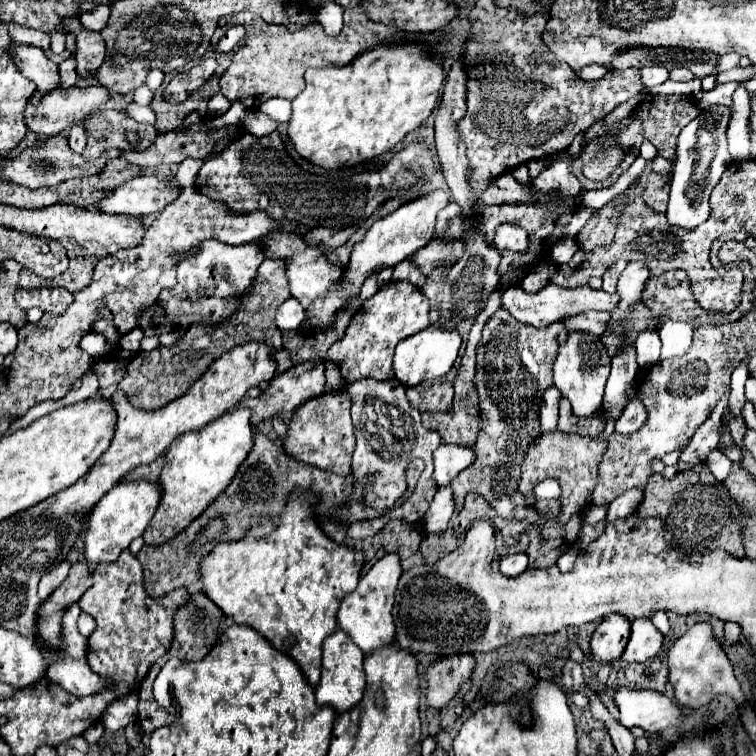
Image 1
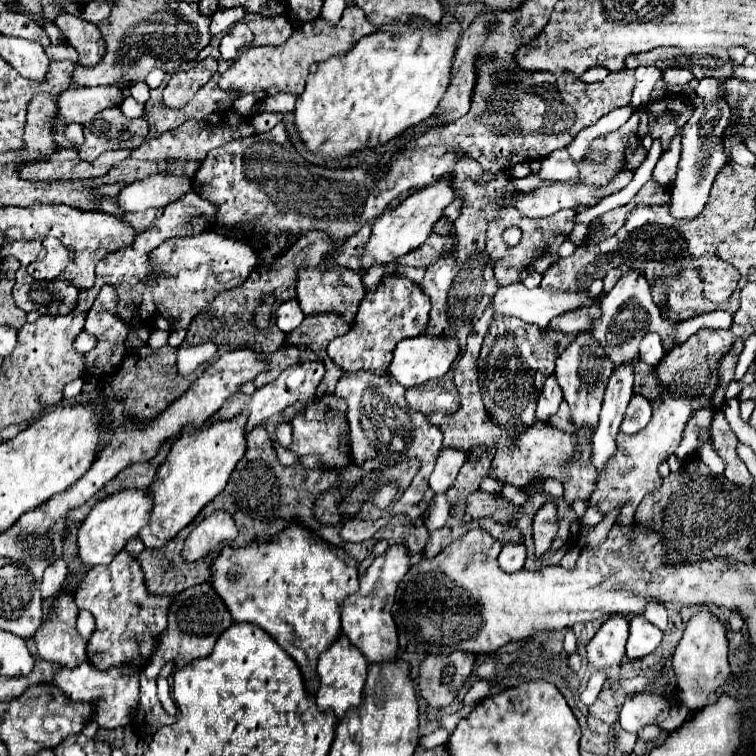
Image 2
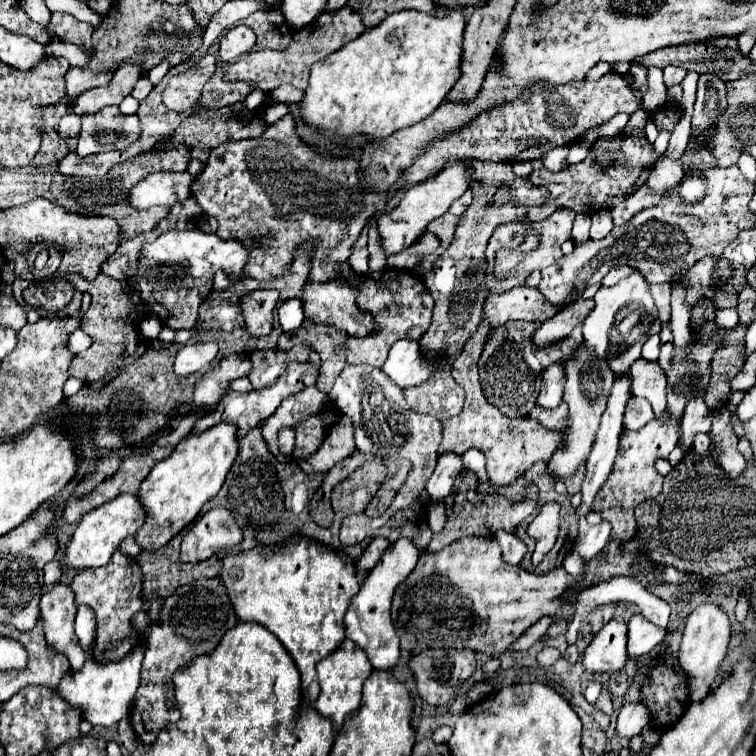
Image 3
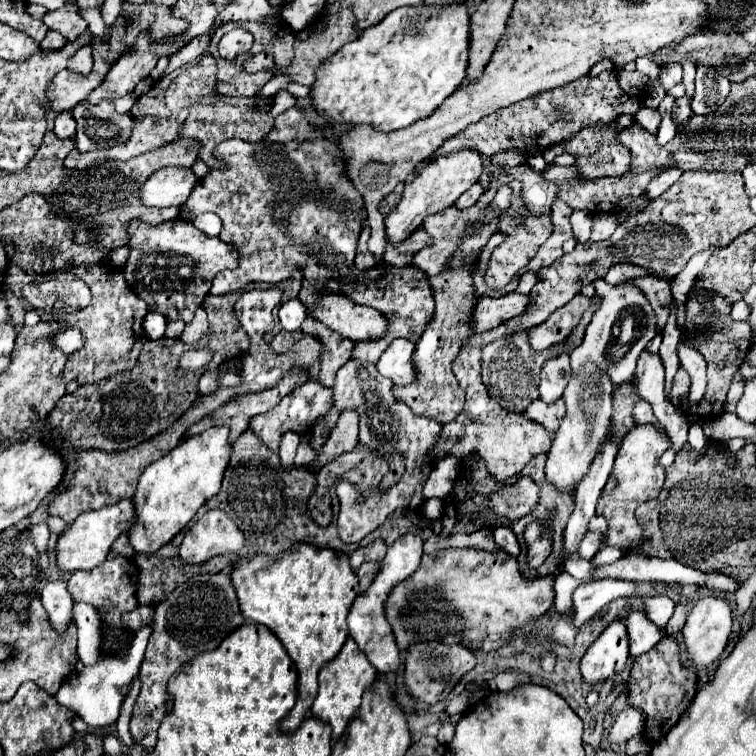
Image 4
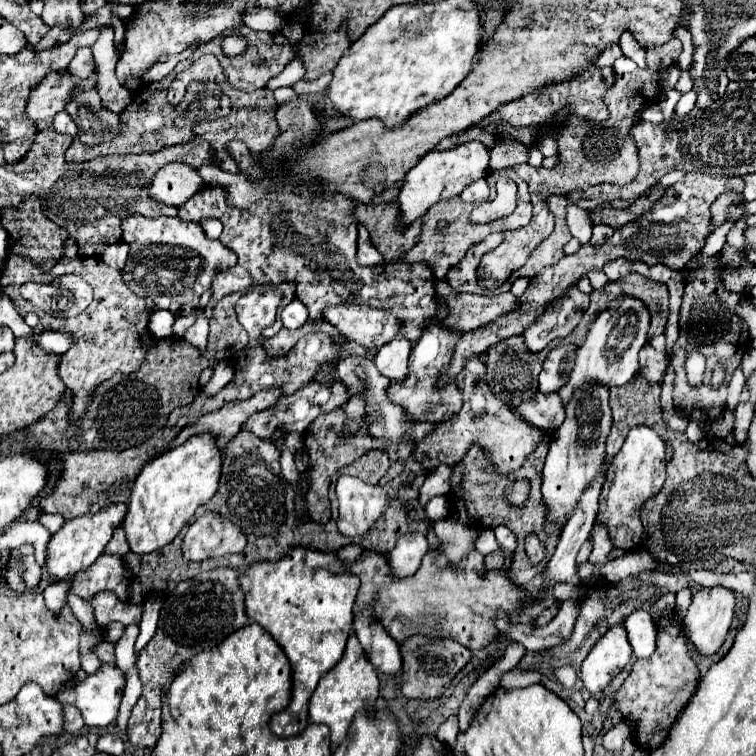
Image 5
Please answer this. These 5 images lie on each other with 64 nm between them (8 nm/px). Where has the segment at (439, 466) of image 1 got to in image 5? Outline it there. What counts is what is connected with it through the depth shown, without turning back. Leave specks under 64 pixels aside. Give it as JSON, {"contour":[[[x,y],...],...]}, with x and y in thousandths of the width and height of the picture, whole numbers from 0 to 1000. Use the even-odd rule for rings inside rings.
{"contour":[[[582,614],[582,619],[577,619],[574,624],[569,624],[569,630],[561,635],[561,640],[558,640],[558,646],[556,646],[556,659],[553,659],[553,664],[556,664],[558,669],[563,669],[563,664],[566,664],[569,659],[593,653],[593,651],[595,651],[595,640],[593,640],[595,630],[598,630],[598,616],[587,616],[587,614]]]}

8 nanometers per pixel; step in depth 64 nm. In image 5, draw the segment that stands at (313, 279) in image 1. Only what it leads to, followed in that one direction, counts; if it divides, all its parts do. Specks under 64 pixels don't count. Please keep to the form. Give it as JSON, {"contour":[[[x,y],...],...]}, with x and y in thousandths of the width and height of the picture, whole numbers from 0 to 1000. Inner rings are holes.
{"contour":[[[471,402],[431,407],[429,423],[479,460],[503,460],[532,437],[529,426],[513,410],[497,410]]]}

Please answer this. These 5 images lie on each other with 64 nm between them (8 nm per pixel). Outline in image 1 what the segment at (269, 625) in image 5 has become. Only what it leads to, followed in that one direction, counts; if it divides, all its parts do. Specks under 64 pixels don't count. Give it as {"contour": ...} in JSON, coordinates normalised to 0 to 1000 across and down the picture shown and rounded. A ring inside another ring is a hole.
{"contour":[[[392,651],[392,656],[381,659],[381,672],[376,672],[376,683],[370,683],[368,690],[349,688],[349,693],[331,698],[320,714],[288,717],[265,743],[267,783],[283,794],[296,815],[307,817],[310,825],[331,828],[344,836],[365,860],[389,870],[405,892],[426,881],[426,849],[447,831],[444,810],[450,794],[474,775],[476,754],[484,743],[479,730],[447,720],[426,704],[418,677],[413,677],[418,667],[413,651]]]}

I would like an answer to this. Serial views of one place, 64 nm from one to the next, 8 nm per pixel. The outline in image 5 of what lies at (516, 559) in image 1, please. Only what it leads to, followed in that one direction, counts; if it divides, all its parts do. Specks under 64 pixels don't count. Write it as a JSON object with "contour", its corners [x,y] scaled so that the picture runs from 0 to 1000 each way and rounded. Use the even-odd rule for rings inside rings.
{"contour":[[[656,696],[653,698],[653,706],[656,706],[656,714],[664,722],[664,728],[672,728],[672,730],[680,730],[683,728],[683,709],[680,709],[680,704],[675,698]]]}

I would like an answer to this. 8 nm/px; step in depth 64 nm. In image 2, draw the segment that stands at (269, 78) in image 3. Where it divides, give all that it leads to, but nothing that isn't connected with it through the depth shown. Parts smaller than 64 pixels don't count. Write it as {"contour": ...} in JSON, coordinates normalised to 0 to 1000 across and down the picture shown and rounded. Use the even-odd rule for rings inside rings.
{"contour":[[[466,5],[458,8],[455,21],[447,34],[434,34],[426,24],[410,26],[405,32],[397,32],[389,37],[386,48],[373,58],[373,61],[331,61],[320,71],[315,71],[304,90],[291,98],[288,114],[294,119],[312,119],[317,124],[336,122],[340,135],[349,132],[349,127],[368,124],[368,122],[384,122],[384,124],[397,124],[402,119],[402,106],[407,98],[410,85],[429,82],[437,74],[455,74],[460,63],[466,63],[476,50],[489,48],[503,42],[505,37],[495,37],[492,29],[484,26],[484,19],[476,8]]]}

